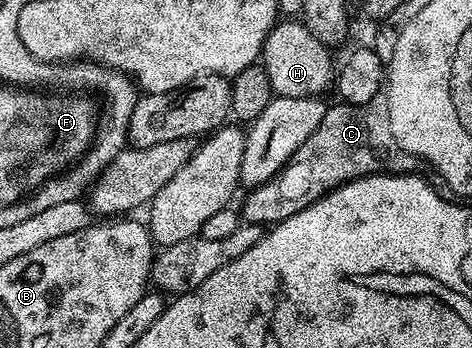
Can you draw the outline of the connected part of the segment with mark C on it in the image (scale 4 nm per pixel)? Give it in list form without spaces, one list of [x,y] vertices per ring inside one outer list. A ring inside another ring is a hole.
[[[381,92],[368,103],[359,106],[327,105],[324,120],[316,124],[316,132],[300,144],[288,164],[275,178],[253,187],[240,205],[243,223],[251,222],[263,228],[288,220],[296,212],[308,208],[338,186],[370,174],[416,174],[421,171],[420,160],[412,152],[404,152],[392,136],[388,120],[388,96]]]

